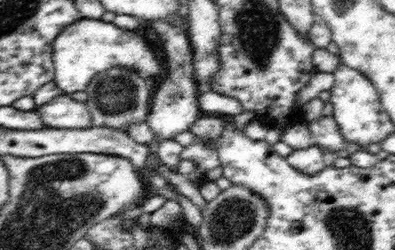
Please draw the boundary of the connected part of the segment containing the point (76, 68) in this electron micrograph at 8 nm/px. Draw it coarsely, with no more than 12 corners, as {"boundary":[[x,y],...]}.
{"boundary":[[81,17],[53,40],[55,84],[83,91],[112,67],[157,77],[139,31]]}

